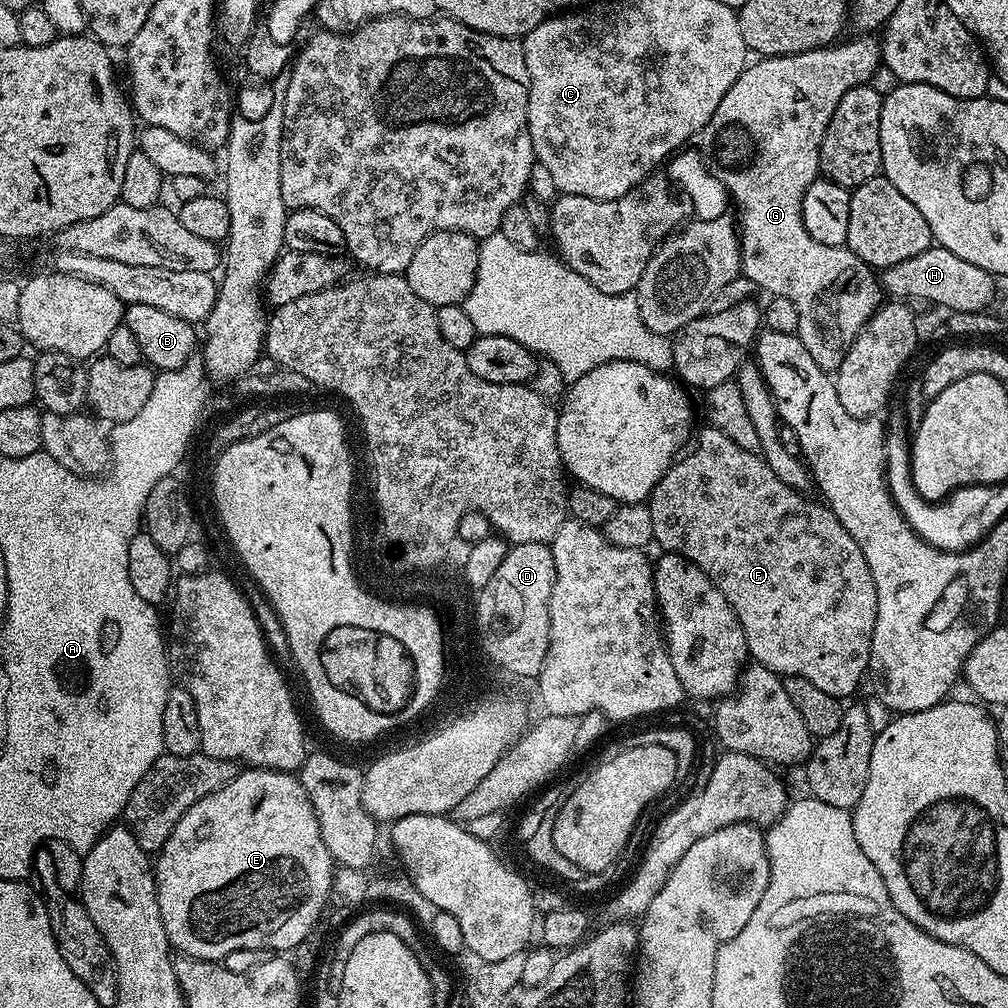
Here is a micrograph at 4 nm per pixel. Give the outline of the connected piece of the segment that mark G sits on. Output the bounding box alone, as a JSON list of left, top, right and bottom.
[698,34,882,374]

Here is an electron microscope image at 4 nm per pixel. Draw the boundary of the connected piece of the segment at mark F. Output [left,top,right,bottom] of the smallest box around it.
[646,426,876,698]

